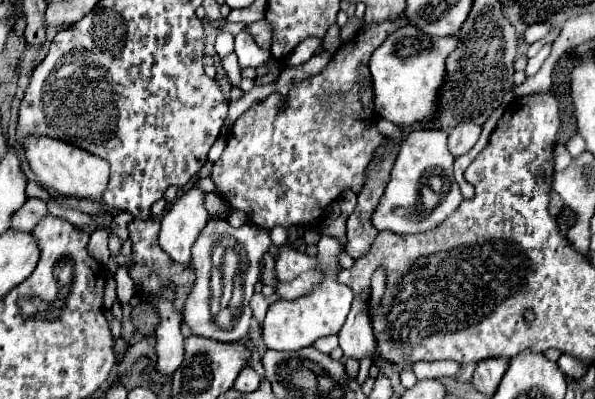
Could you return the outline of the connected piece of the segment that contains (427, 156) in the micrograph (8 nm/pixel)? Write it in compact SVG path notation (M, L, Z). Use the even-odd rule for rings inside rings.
M416 129L416 131L412 131L406 137L406 141L400 145L396 163L390 173L390 181L384 189L384 197L380 199L380 203L376 205L376 209L372 213L372 225L378 231L392 231L398 235L416 235L416 233L424 233L424 231L440 225L446 217L450 217L456 211L456 207L462 201L460 187L452 175L452 163L454 163L454 157L448 151L446 131L442 131L442 129Z

